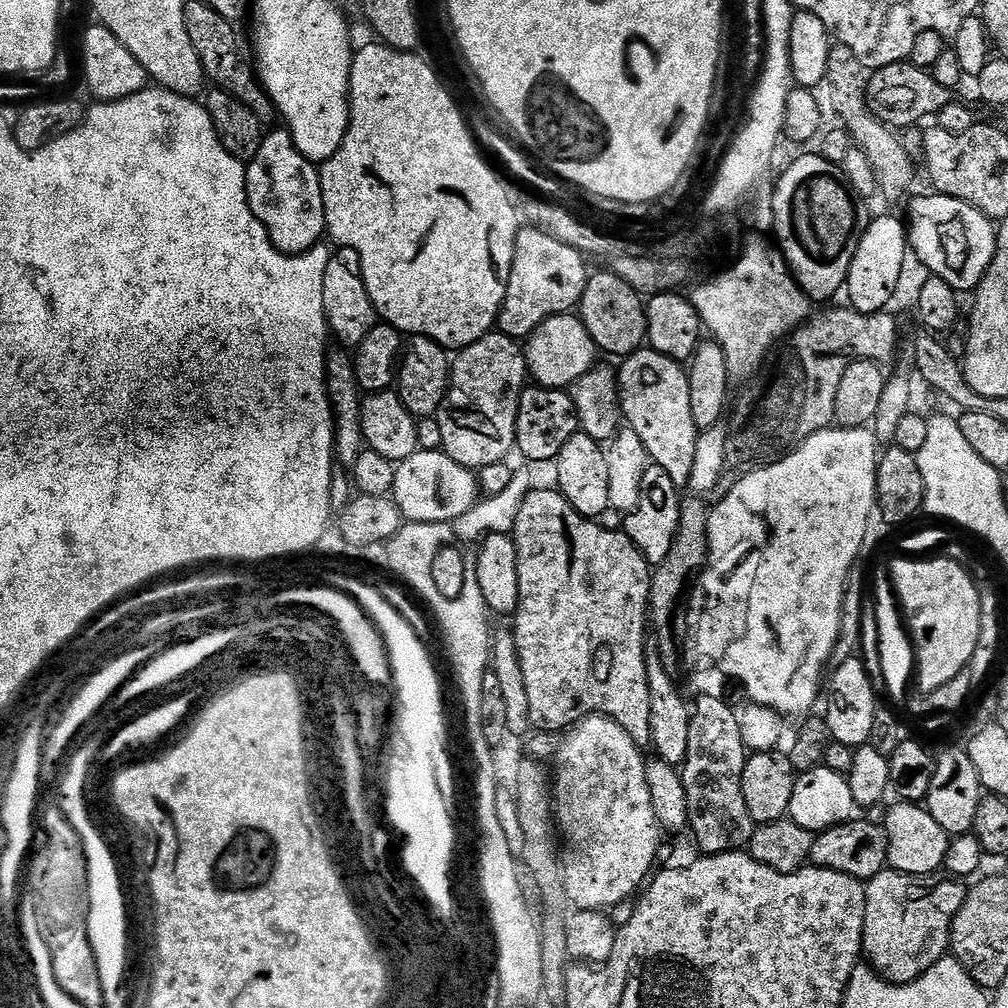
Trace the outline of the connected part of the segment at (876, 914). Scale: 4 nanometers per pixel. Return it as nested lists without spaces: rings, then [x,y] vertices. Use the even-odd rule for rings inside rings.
[[[885,870],[867,881],[864,951],[867,963],[892,984],[909,984],[949,955],[952,923],[962,910],[968,888],[959,879],[937,884],[922,876]]]

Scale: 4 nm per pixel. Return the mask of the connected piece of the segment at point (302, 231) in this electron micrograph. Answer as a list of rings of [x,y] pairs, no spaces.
[[[287,129],[270,131],[261,139],[256,156],[245,167],[247,202],[251,212],[272,236],[316,236],[308,249],[321,243],[327,233],[325,202],[317,165],[297,149]]]

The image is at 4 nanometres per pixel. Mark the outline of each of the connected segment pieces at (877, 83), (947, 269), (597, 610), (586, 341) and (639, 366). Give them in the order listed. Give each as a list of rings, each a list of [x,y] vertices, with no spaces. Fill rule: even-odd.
[[[908,60],[877,68],[869,75],[866,94],[868,109],[884,124],[896,130],[939,115],[953,98],[951,89],[940,86],[927,69],[918,68]]]
[[[931,195],[911,197],[912,205],[908,208],[908,216],[906,215],[910,225],[911,251],[929,268],[931,275],[948,283],[957,294],[971,293],[982,282],[996,253],[997,225],[986,214],[982,214],[982,210],[970,206],[970,202],[962,202],[953,196]]]
[[[531,490],[527,497],[521,502],[516,511],[515,522],[513,522],[511,535],[513,540],[520,540],[520,559],[518,560],[518,606],[514,613],[516,628],[517,656],[520,659],[522,678],[525,679],[526,695],[529,698],[529,722],[537,732],[559,732],[580,723],[586,716],[608,716],[634,742],[641,750],[653,747],[651,736],[651,710],[650,710],[650,683],[647,682],[647,662],[645,660],[646,641],[650,636],[649,602],[650,588],[653,569],[650,567],[646,557],[640,552],[640,547],[624,530],[614,531],[603,529],[595,519],[580,516],[574,506],[568,502],[557,490]],[[572,696],[596,696],[596,704],[572,704]]]
[[[579,315],[551,316],[542,322],[526,340],[527,371],[531,379],[543,388],[567,389],[582,378],[597,363],[598,349]]]
[[[641,346],[623,361],[618,368],[620,411],[627,427],[642,440],[648,459],[666,470],[680,490],[688,488],[690,470],[694,470],[694,446],[698,429],[695,426],[693,411],[690,408],[690,382],[685,365],[679,360],[658,353],[649,346]]]

